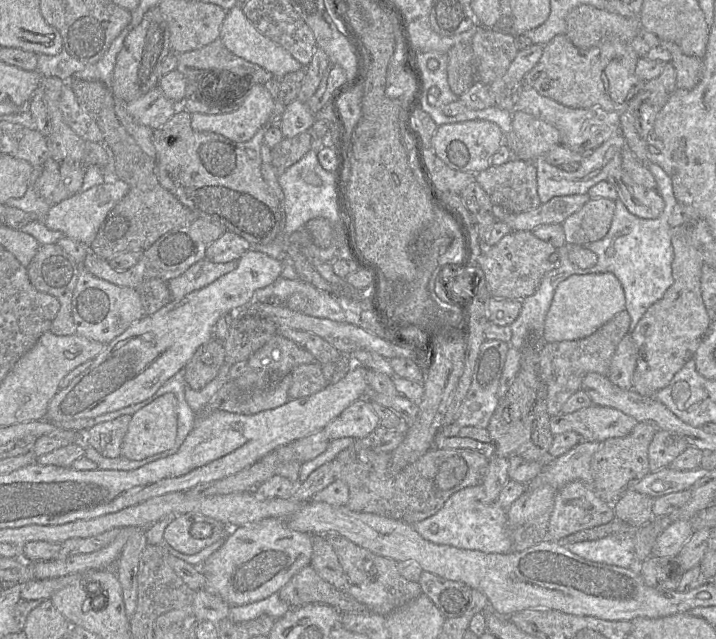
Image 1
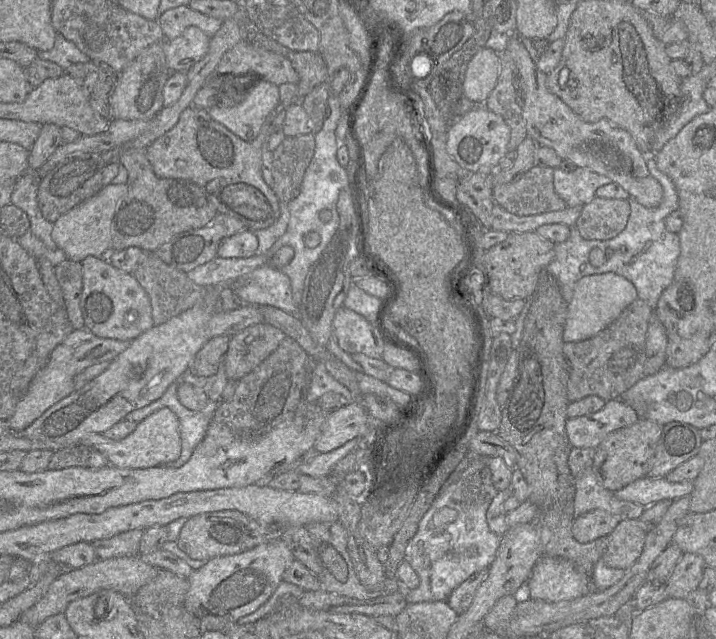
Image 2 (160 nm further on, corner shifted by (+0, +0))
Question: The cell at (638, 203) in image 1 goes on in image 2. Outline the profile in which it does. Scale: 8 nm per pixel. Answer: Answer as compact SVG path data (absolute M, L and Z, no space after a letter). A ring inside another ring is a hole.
M518 35L509 39L507 50L515 62L514 85L517 101L522 109L528 136L538 146L548 146L563 159L577 167L587 167L607 176L619 184L631 197L647 208L655 208L662 202L662 185L647 167L647 155L636 145L632 135L607 119L587 122L565 102L553 94L546 85L547 74L539 70Z

